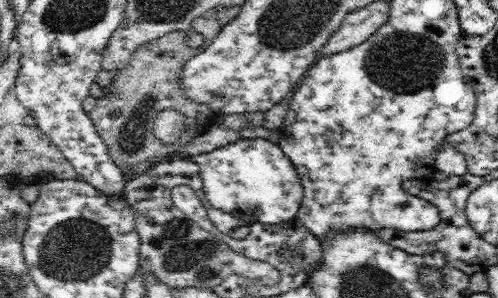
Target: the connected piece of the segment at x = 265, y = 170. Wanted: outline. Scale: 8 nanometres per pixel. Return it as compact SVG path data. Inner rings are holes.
M240 137L231 144L214 148L209 152L202 151L191 159L199 166L203 190L208 202L213 207L230 213L247 224L254 222L284 223L296 217L302 199L304 199L304 188L300 184L300 176L298 176L296 168L292 166L291 159L276 142L263 138Z

